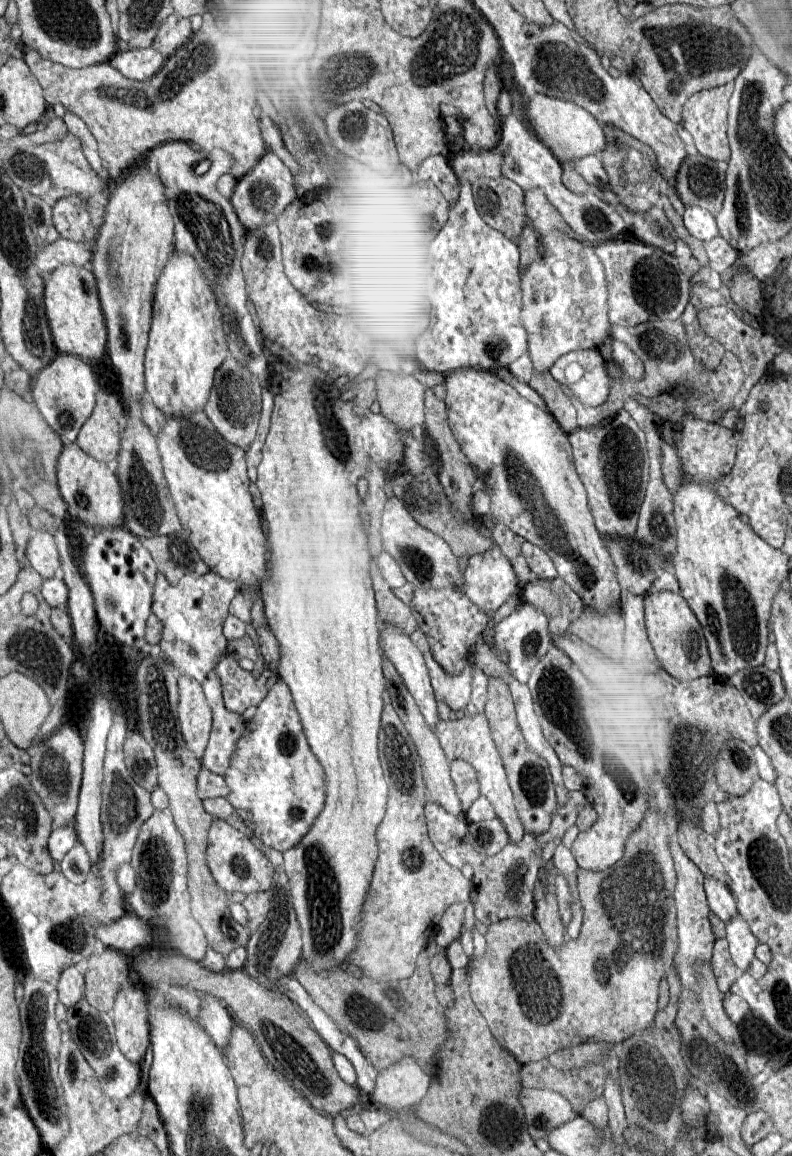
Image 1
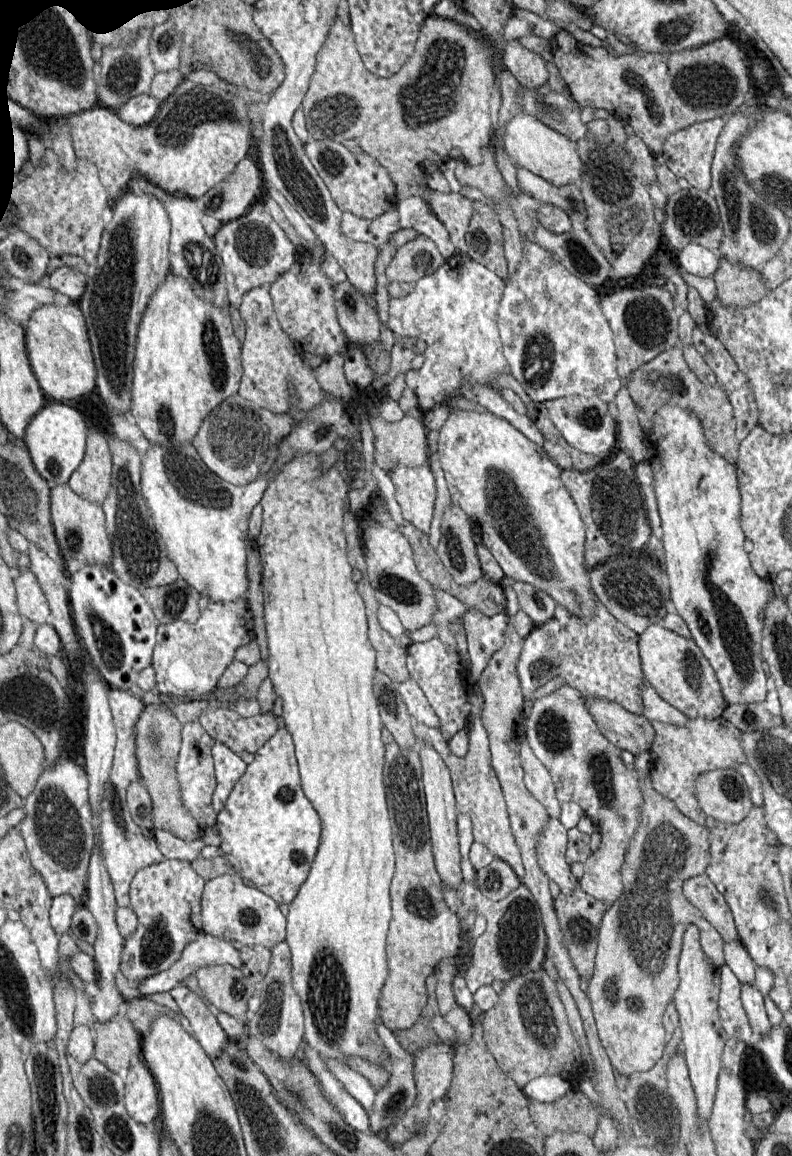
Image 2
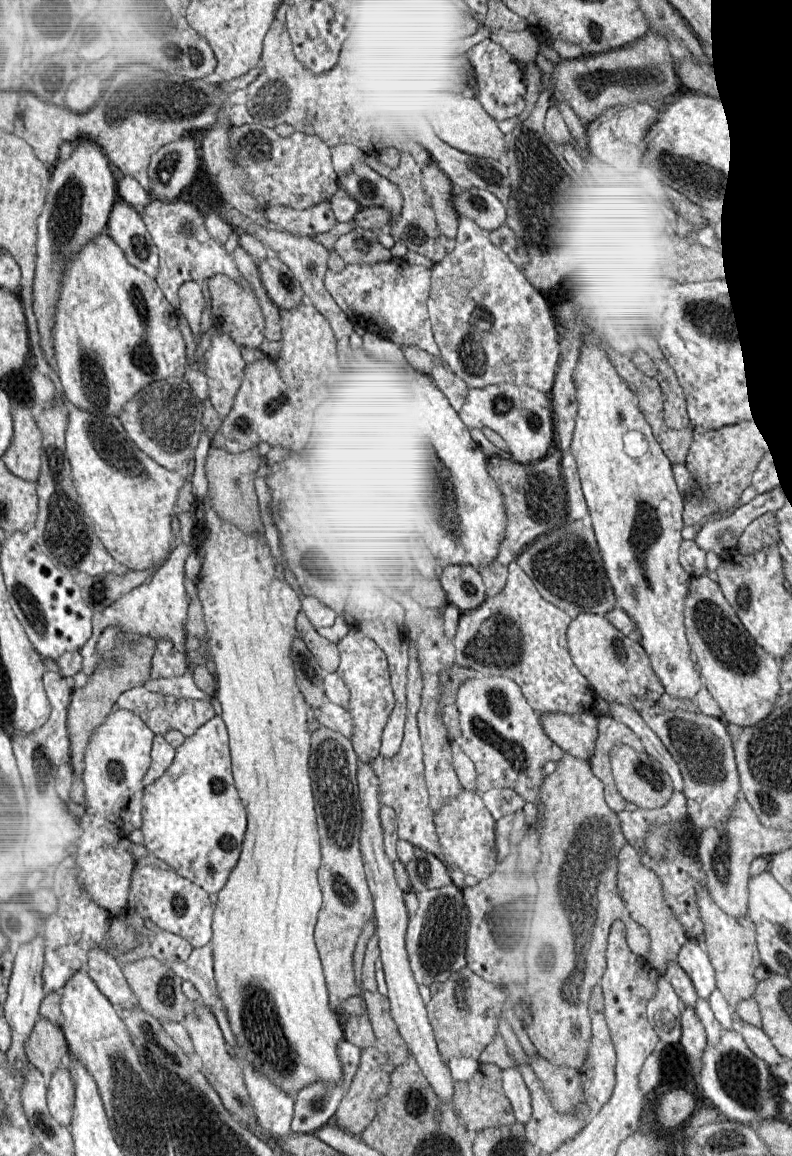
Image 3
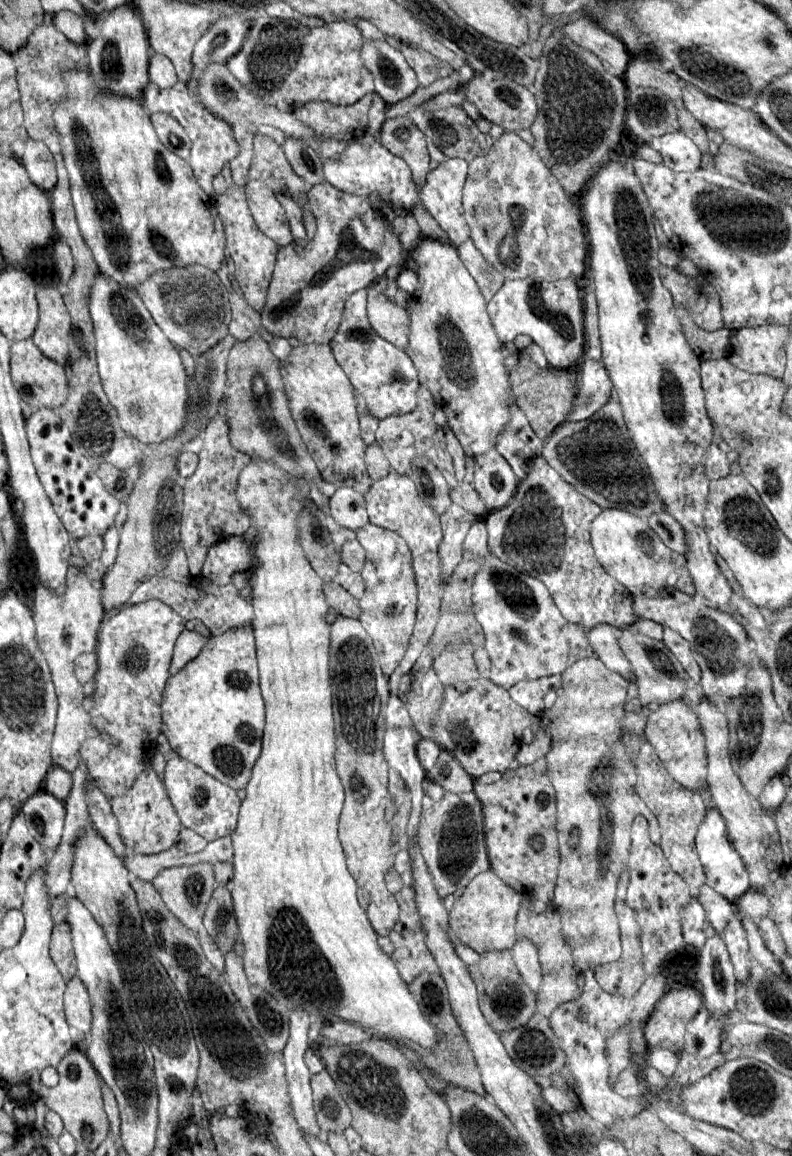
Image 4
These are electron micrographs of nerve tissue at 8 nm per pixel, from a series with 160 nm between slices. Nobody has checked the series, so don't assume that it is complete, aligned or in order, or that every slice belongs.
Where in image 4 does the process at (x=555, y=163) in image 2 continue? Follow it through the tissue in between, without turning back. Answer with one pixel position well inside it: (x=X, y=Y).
(x=488, y=14)

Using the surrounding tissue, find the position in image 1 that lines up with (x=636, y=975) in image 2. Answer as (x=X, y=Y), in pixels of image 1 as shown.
(x=626, y=936)

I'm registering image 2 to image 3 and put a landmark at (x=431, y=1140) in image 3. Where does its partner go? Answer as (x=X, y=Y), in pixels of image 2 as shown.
(x=503, y=1150)

